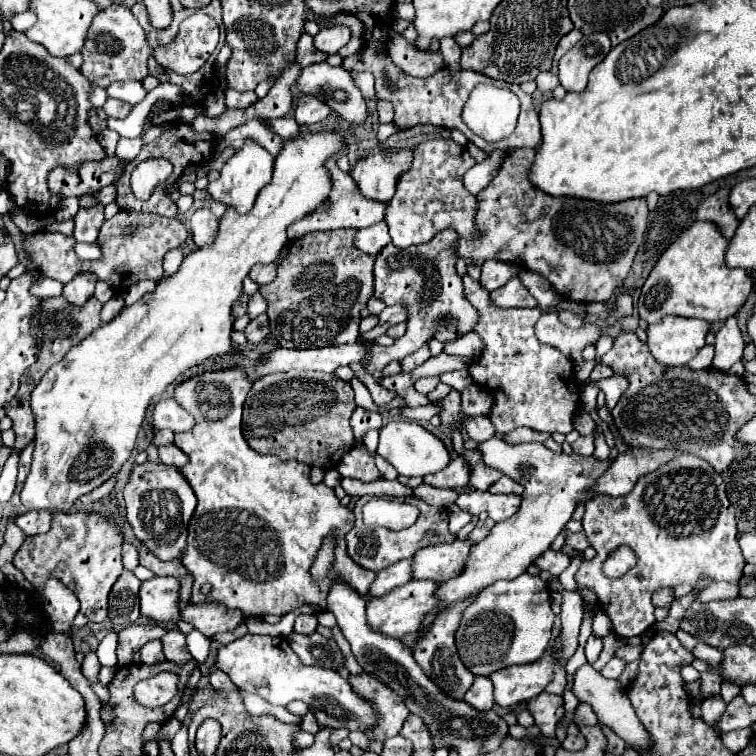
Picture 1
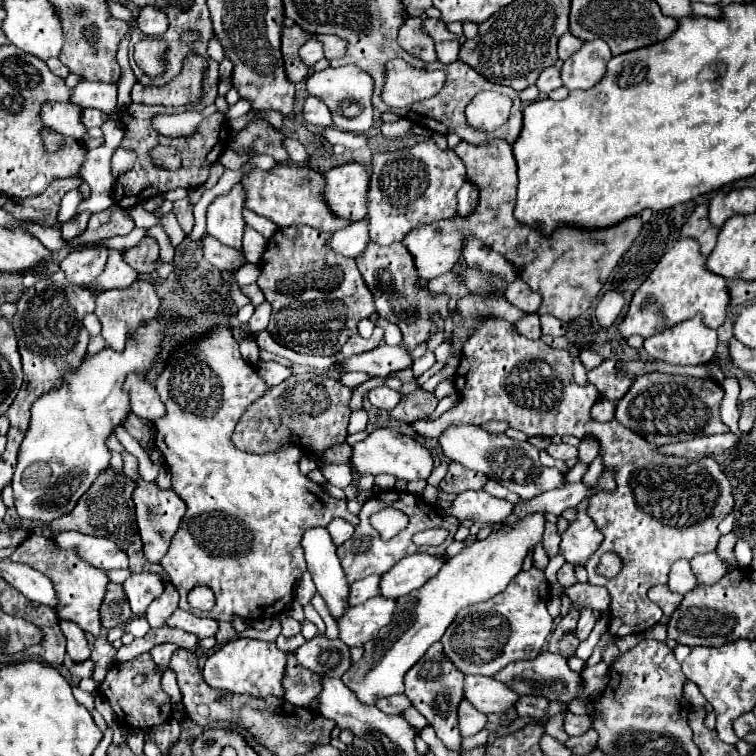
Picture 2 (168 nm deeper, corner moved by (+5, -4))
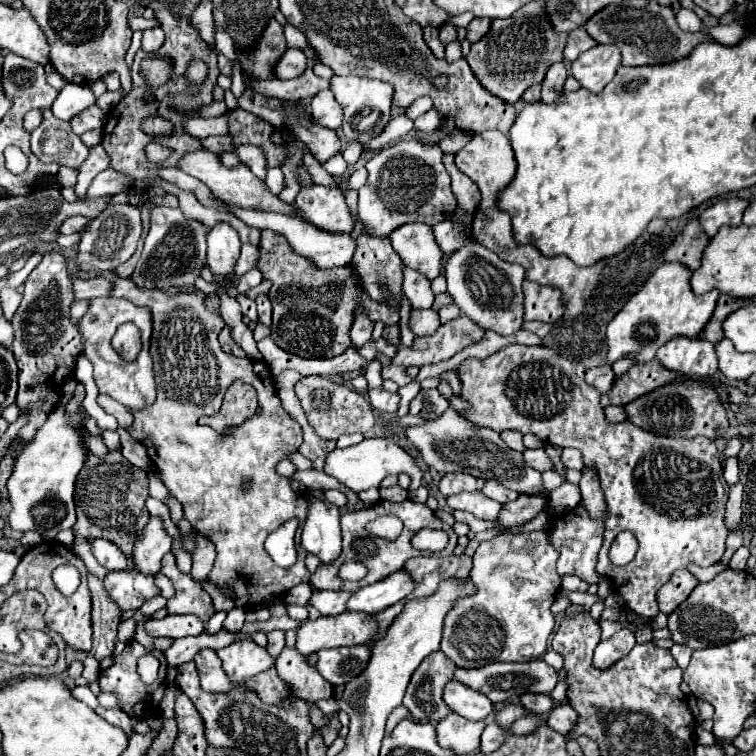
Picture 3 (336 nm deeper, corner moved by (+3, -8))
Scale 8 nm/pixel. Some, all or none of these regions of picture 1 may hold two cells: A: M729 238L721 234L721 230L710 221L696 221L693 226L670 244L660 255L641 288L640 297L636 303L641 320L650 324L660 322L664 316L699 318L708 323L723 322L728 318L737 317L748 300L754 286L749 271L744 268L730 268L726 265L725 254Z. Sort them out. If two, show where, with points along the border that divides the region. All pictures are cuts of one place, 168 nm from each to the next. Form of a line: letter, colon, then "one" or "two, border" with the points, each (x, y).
A: one

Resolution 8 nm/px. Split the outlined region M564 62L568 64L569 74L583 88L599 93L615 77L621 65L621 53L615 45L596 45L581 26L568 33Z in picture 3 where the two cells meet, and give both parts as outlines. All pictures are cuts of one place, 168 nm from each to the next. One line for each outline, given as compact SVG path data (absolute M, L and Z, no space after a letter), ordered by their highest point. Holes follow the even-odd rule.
M584 26L576 28L568 33L568 38L564 46L564 62L573 63L577 57L586 50L590 50L596 45L594 40L588 36Z
M598 44L568 64L569 74L589 92L599 93L615 77L621 65L618 46Z

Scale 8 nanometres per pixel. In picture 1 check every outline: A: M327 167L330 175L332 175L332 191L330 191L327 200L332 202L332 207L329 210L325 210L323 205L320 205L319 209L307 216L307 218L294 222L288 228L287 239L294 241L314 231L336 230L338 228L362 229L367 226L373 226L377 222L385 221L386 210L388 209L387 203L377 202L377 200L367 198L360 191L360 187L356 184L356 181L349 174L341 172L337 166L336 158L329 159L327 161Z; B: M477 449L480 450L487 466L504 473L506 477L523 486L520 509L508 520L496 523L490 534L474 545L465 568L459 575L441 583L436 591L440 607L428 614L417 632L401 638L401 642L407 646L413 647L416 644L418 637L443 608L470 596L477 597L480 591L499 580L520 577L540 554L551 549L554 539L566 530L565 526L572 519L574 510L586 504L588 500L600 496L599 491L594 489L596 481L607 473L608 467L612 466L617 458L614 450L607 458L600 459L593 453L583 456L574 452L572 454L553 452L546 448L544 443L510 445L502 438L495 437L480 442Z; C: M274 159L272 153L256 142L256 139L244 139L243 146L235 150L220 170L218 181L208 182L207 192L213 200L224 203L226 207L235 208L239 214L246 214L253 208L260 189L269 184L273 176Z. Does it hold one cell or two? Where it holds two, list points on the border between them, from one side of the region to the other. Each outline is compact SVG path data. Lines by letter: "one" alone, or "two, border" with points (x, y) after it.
A: one
B: one
C: one

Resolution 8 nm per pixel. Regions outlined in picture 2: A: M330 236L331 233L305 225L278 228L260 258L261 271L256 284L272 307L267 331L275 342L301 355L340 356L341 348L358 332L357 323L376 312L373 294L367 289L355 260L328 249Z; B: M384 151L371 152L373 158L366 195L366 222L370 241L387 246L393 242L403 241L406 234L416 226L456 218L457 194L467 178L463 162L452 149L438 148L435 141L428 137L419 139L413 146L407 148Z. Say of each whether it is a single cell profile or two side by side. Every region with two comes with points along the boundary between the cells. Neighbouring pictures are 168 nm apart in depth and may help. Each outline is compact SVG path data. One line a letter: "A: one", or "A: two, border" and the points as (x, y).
A: one
B: one

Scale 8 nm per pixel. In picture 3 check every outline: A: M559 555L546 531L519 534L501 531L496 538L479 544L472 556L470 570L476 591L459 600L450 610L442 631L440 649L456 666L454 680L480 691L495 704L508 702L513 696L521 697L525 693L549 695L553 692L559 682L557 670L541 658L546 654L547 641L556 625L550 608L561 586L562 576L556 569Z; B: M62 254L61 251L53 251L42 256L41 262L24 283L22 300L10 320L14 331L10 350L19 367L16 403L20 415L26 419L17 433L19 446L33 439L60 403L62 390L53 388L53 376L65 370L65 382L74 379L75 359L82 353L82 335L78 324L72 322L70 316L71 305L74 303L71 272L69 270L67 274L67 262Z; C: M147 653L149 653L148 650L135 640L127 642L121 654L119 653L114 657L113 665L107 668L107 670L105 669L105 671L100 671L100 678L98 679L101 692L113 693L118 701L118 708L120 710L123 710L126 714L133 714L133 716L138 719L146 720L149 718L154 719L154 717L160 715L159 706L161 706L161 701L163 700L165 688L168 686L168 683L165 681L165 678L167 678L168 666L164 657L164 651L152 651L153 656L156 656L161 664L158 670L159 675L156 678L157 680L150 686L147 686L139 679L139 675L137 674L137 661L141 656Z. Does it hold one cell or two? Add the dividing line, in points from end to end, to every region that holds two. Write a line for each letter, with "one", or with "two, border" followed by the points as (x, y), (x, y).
A: two, border (540, 659), (522, 662), (493, 661), (478, 668), (456, 667)
B: one
C: one

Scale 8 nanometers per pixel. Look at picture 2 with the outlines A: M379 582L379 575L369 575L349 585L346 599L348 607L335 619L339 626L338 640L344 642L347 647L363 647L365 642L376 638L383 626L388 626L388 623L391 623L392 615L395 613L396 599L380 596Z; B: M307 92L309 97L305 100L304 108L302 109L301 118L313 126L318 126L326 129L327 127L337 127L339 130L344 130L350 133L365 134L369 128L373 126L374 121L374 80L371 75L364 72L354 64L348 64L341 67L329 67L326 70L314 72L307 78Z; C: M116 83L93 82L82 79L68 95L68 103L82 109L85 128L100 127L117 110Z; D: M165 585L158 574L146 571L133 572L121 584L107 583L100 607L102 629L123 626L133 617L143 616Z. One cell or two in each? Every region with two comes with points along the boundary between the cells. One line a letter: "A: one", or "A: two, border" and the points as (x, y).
A: two, border (378, 595), (363, 602), (348, 607)
B: two, border (310, 95), (316, 95), (326, 105), (331, 113), (332, 124)
C: two, border (82, 109), (90, 107), (111, 114)
D: two, border (121, 584), (124, 596), (134, 616)

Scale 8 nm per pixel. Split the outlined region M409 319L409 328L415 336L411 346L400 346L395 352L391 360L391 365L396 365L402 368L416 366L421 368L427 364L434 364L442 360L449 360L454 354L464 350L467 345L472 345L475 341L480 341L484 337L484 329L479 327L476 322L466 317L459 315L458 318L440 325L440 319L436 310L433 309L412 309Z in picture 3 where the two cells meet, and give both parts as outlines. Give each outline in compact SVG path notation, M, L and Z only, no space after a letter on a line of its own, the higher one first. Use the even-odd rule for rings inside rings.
M412 309L409 319L409 328L415 337L434 334L439 329L440 319L436 310Z
M461 314L458 318L439 325L434 334L415 337L411 346L398 347L390 364L405 369L410 366L421 368L449 360L467 345L480 341L481 337L484 337L484 329Z

